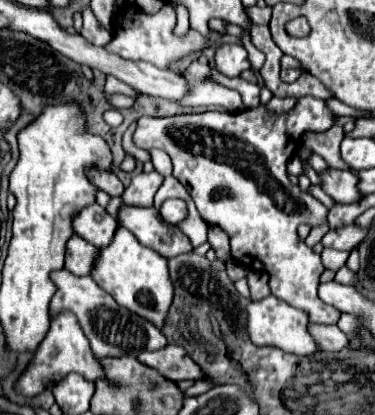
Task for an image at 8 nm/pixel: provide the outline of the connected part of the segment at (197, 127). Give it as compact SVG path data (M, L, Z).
M304 96L298 98L298 104L292 112L282 116L268 114L264 106L232 114L208 110L200 114L180 114L168 118L142 116L132 136L138 148L162 148L164 152L168 152L174 166L174 178L190 186L190 196L204 222L220 226L228 234L234 260L242 262L248 270L268 272L272 294L280 300L286 300L290 306L300 308L310 316L310 322L318 324L336 324L340 312L318 298L319 279L324 266L320 262L320 256L314 254L312 248L308 248L302 240L298 240L296 228L300 224L308 224L310 228L322 226L326 222L328 208L288 180L286 162L297 151L300 136L304 136L306 132L326 132L332 126L332 120L334 114L326 108L324 100Z

